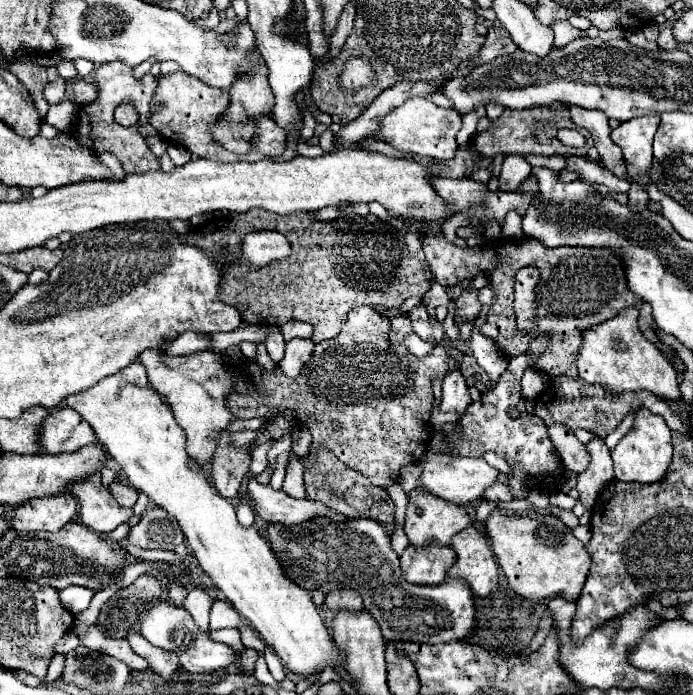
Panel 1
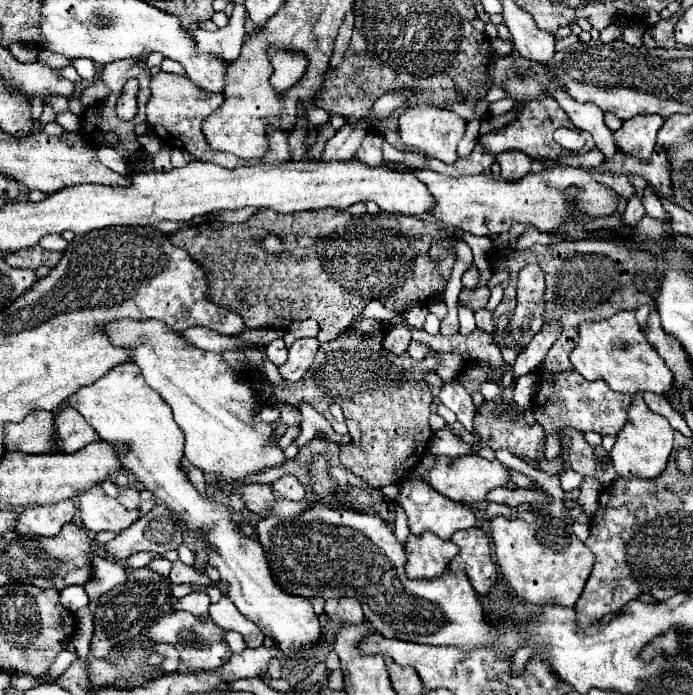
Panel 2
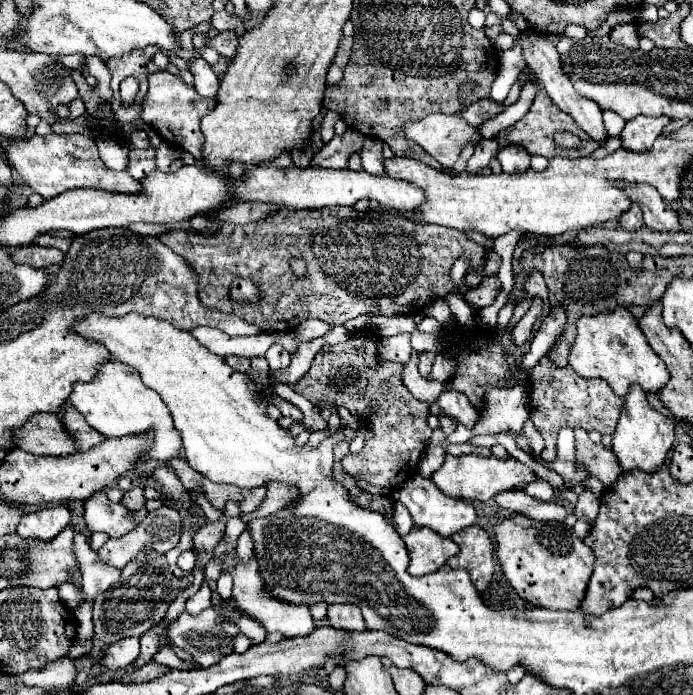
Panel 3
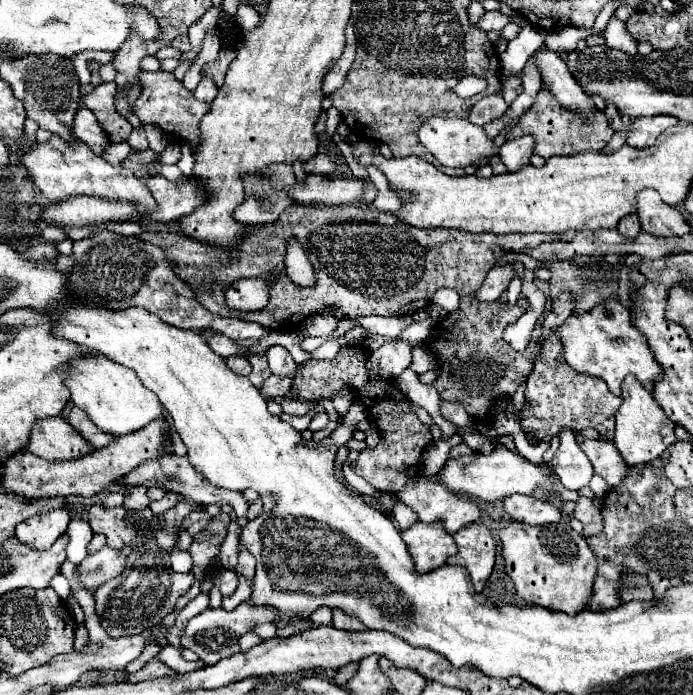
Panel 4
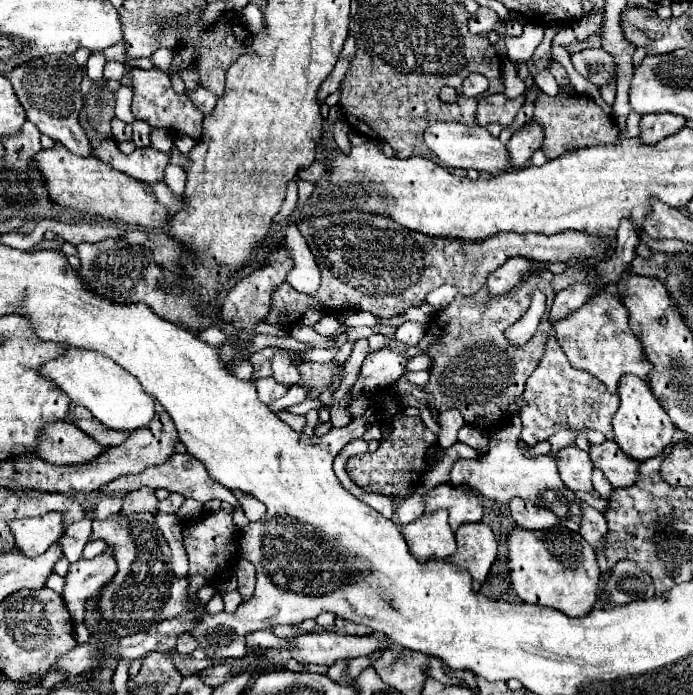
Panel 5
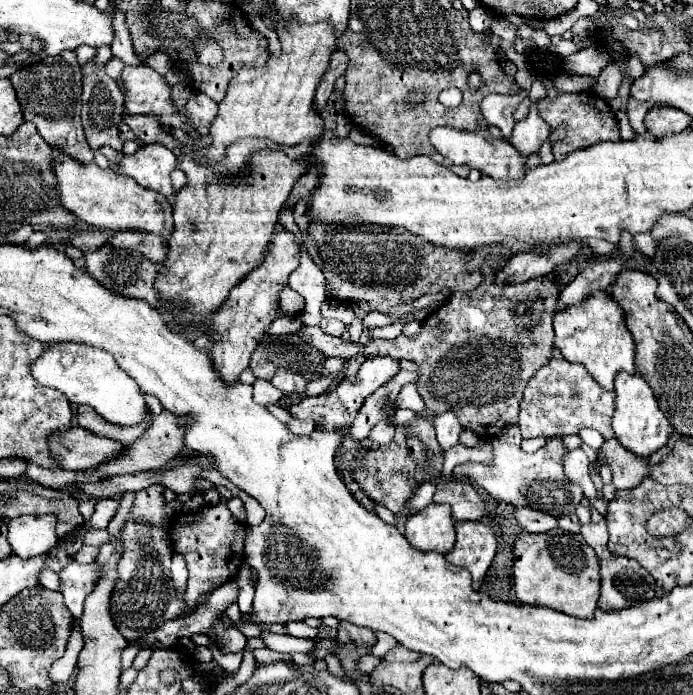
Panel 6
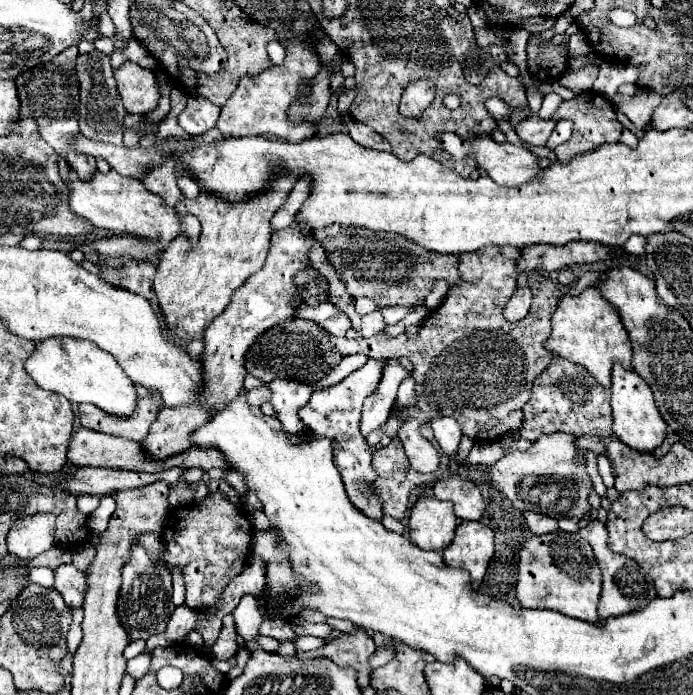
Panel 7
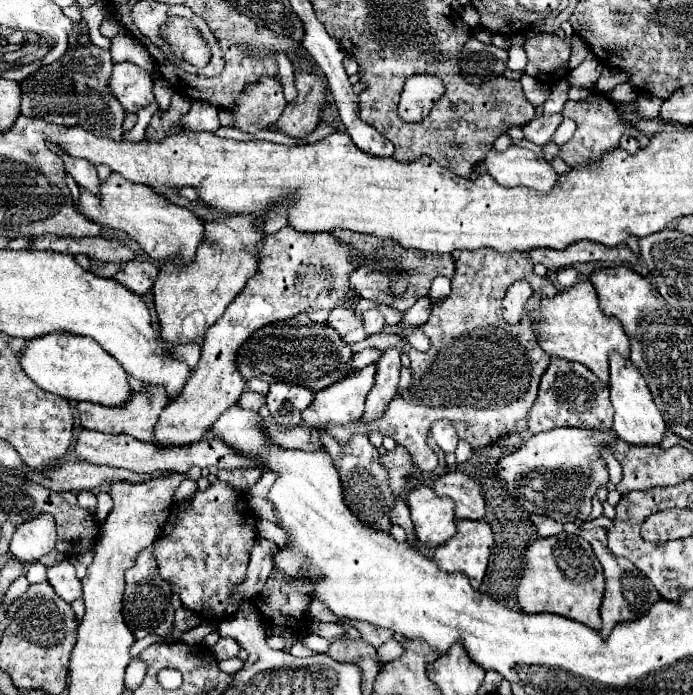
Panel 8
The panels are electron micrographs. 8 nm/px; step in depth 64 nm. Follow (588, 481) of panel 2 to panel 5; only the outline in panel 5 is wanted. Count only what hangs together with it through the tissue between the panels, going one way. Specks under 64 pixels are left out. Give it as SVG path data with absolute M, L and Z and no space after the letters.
M582 502L582 524L580 524L580 534L582 538L594 548L594 550L600 550L604 548L604 540L606 540L606 518L602 512L590 508L586 502Z

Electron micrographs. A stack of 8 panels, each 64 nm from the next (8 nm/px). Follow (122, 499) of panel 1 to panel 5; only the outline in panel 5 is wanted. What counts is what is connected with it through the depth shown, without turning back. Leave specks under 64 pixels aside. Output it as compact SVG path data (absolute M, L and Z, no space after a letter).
M140 488L136 492L128 492L122 502L122 514L130 512L158 514L158 498L154 494L154 488Z

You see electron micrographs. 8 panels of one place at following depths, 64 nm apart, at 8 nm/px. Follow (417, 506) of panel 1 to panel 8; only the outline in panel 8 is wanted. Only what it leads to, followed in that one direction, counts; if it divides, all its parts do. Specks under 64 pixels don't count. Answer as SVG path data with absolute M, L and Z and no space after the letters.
M460 470L446 472L434 482L434 490L438 496L448 496L456 502L456 518L480 520L484 516L484 498L468 474Z

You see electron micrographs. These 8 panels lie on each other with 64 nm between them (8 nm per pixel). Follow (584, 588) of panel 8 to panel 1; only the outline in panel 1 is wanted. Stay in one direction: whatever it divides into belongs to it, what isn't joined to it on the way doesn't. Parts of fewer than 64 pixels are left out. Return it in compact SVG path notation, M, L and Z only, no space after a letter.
M494 510L486 520L486 530L492 542L492 552L496 554L510 588L518 596L538 604L556 596L564 596L564 600L574 602L580 596L592 558L560 518L540 516L538 522L528 516L506 516L504 512Z

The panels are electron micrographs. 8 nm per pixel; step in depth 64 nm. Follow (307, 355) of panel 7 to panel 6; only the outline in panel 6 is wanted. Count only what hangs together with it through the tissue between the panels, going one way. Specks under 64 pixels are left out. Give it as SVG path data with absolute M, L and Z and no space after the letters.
M296 332L286 336L266 336L250 358L250 370L256 378L272 380L280 368L288 368L296 374L324 372L324 352L306 344Z

